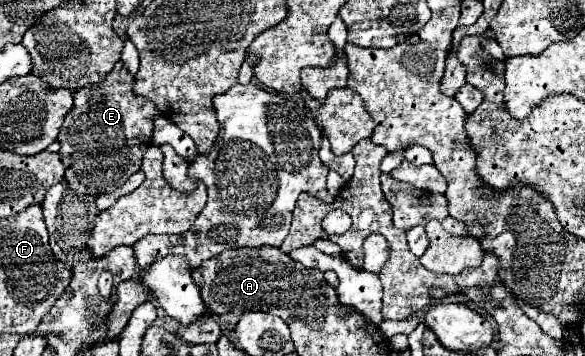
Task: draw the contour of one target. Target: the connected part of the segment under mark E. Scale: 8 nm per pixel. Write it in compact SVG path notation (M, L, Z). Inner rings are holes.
M118 62L102 84L74 92L74 106L66 114L62 132L58 134L62 146L60 156L66 166L64 180L74 192L88 196L110 194L140 170L142 154L150 146L152 120L158 108L150 100L144 100L144 96L134 96L132 84L134 78Z

